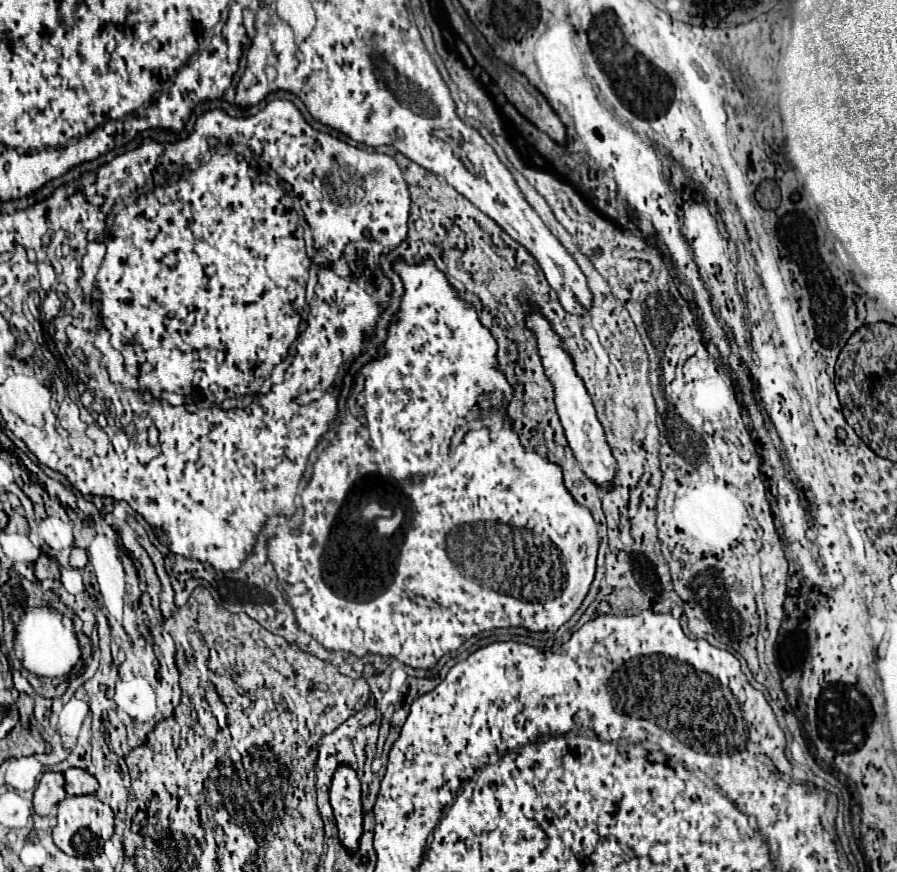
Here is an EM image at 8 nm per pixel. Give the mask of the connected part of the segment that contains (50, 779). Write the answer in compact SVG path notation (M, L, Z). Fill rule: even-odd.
M46 771L34 791L34 811L38 815L50 815L52 809L66 797L62 773Z

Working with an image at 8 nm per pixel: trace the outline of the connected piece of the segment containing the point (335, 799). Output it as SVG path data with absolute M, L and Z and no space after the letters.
M342 765L334 773L330 787L330 803L334 809L334 819L338 825L340 841L350 855L358 851L358 841L362 835L362 803L360 803L360 781L356 773Z

